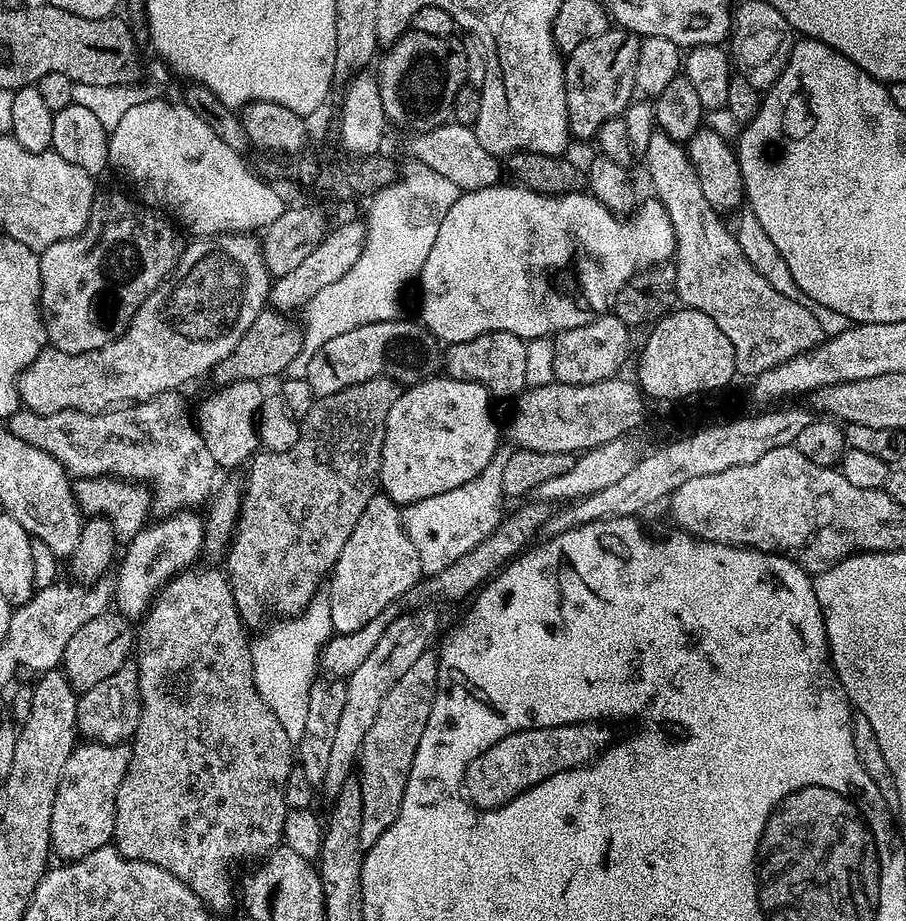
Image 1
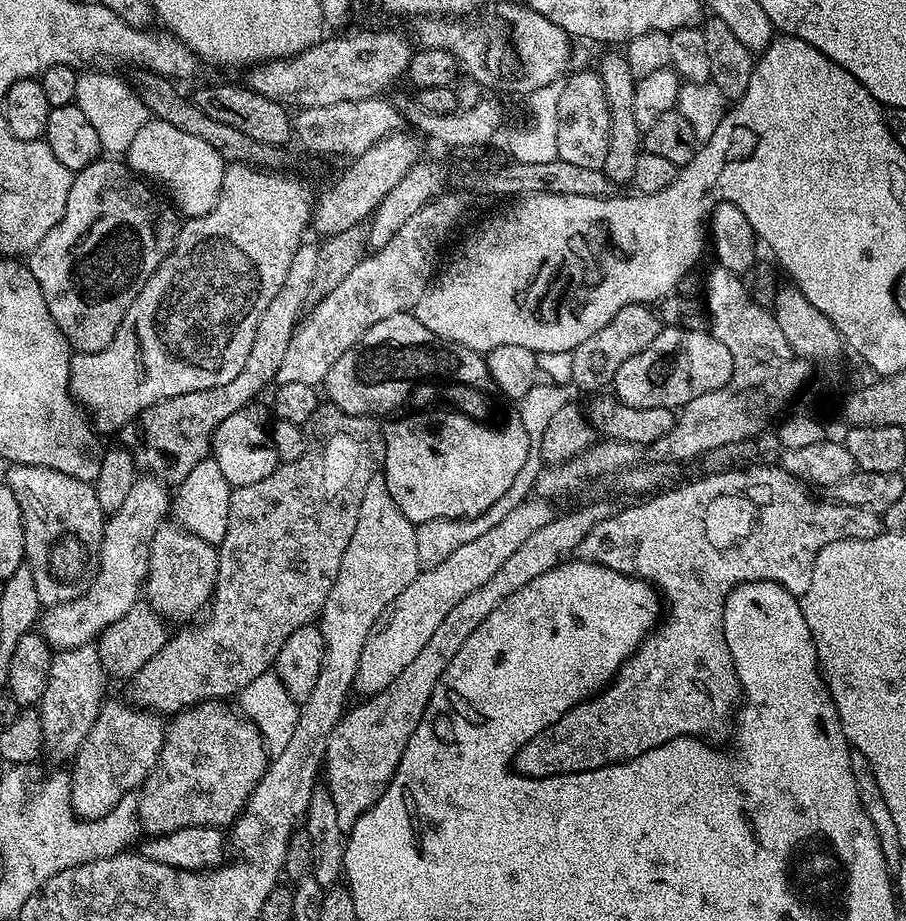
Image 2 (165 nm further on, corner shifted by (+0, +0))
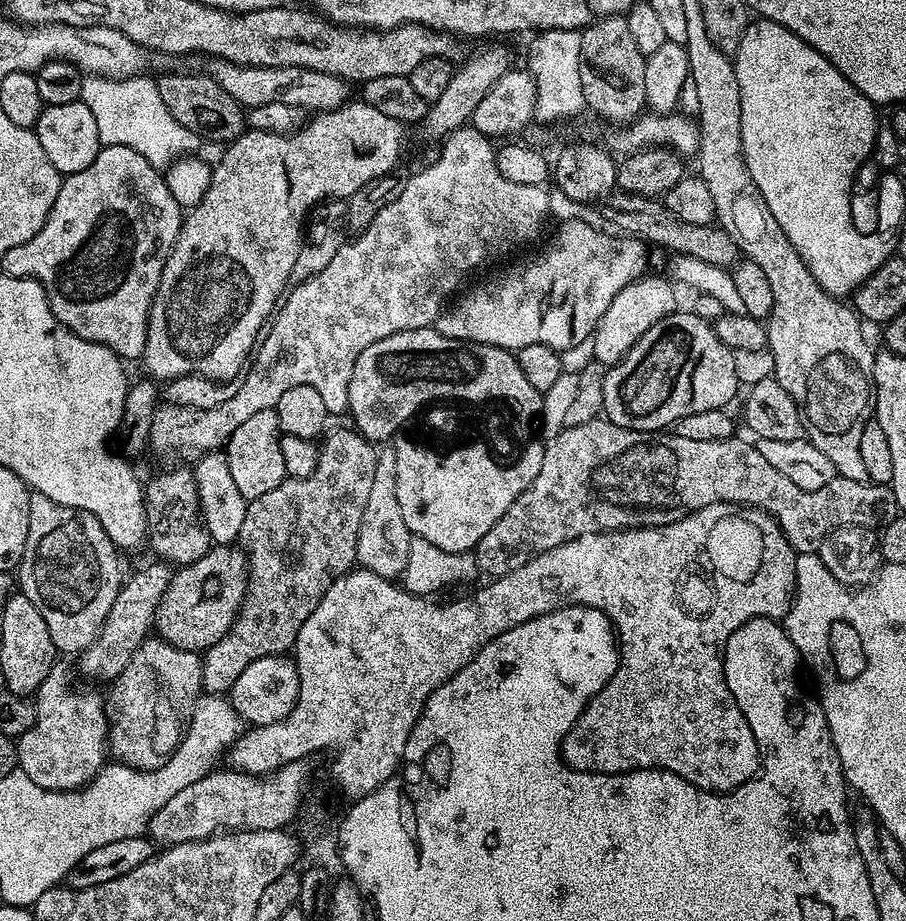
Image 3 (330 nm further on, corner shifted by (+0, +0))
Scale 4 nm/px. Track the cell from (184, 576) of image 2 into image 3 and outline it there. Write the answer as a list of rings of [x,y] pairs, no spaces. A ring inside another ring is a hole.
[[[176,466],[160,472],[152,481],[143,485],[144,513],[148,523],[147,543],[157,552],[161,561],[172,566],[193,564],[214,547],[210,534],[204,528],[200,515],[200,499],[196,473],[191,467]]]

